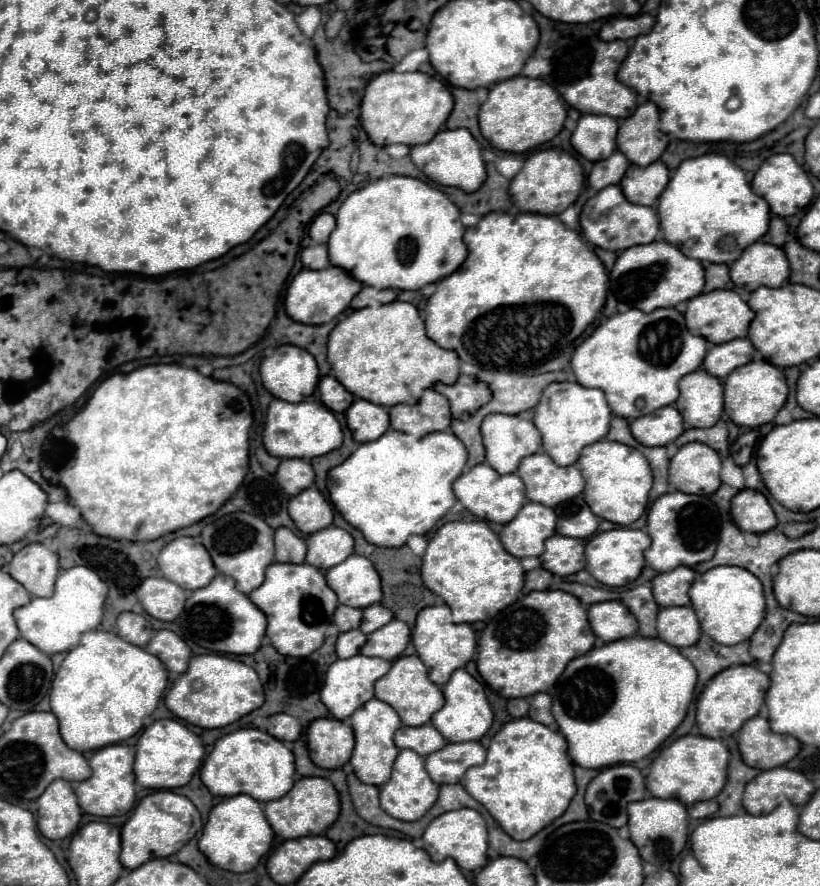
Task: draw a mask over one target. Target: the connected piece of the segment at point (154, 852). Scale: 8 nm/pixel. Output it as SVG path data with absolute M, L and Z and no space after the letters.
M158 790L140 800L140 804L134 808L128 822L122 826L122 854L120 862L134 870L140 864L154 860L154 858L168 858L176 854L190 838L190 826L192 816L196 814L196 806L180 794L174 794L170 790Z

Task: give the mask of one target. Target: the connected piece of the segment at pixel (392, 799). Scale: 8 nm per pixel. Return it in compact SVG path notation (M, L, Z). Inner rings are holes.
M400 750L396 762L394 762L394 770L390 780L380 786L380 806L384 812L388 812L390 816L404 820L404 822L414 822L420 820L436 802L438 798L438 784L434 784L424 768L424 758L418 756L414 750Z

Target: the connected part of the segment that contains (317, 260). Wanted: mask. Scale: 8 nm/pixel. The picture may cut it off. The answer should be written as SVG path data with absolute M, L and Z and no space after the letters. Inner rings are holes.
M316 244L316 246L304 248L300 252L300 258L302 258L304 268L310 268L310 270L322 270L322 268L328 268L330 266L328 250L326 250L324 244Z

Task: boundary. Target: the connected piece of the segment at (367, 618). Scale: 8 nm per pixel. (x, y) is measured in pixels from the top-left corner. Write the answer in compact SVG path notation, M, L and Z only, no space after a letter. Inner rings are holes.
M372 604L370 608L364 608L364 618L362 618L362 624L360 624L360 630L364 634L370 634L378 628L382 628L384 624L388 624L390 620L394 618L394 614L382 606L382 604Z

